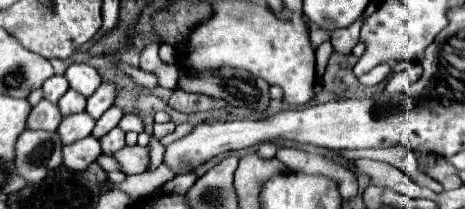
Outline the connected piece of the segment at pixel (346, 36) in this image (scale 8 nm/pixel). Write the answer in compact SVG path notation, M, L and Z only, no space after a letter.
M358 18L354 24L350 24L348 28L340 28L332 32L332 48L338 54L350 54L352 48L358 44L360 40L360 26L362 26L362 18Z

